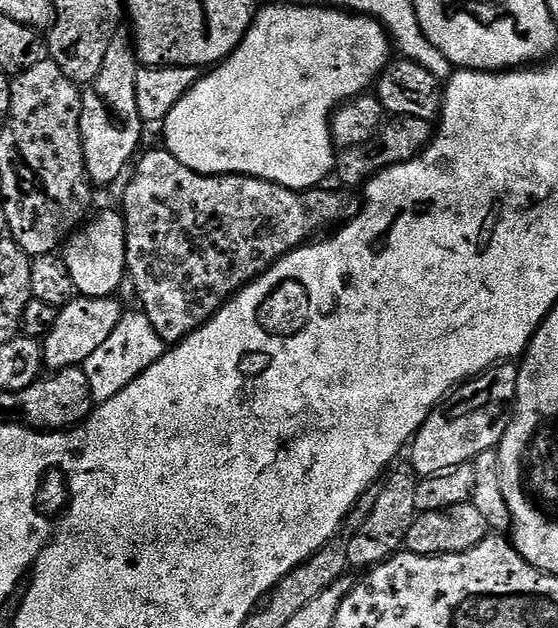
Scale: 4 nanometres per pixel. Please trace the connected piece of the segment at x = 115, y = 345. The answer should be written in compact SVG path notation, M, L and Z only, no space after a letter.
M134 310L125 311L118 326L114 326L114 334L110 334L110 338L106 338L106 342L102 342L102 346L98 346L98 350L94 350L94 354L90 354L90 358L86 358L82 365L86 382L90 382L90 394L96 404L106 402L114 398L114 394L126 390L126 386L130 386L138 374L150 370L150 366L154 366L154 362L158 362L158 358L165 354L164 340L158 338L158 330L150 326L147 314L143 310L131 311Z

